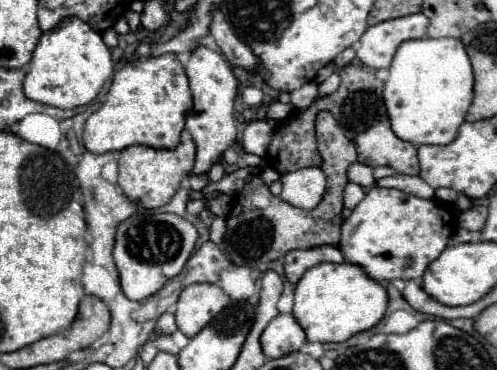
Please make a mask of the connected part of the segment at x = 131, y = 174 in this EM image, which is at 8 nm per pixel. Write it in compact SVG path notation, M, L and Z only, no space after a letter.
M183 130L179 146L173 148L173 150L155 150L155 148L147 148L147 146L129 146L129 148L121 150L121 156L119 156L117 162L119 162L119 182L117 184L123 190L123 194L135 206L155 210L155 208L165 206L173 198L173 194L179 190L181 180L193 172L195 142L193 142L191 134Z

